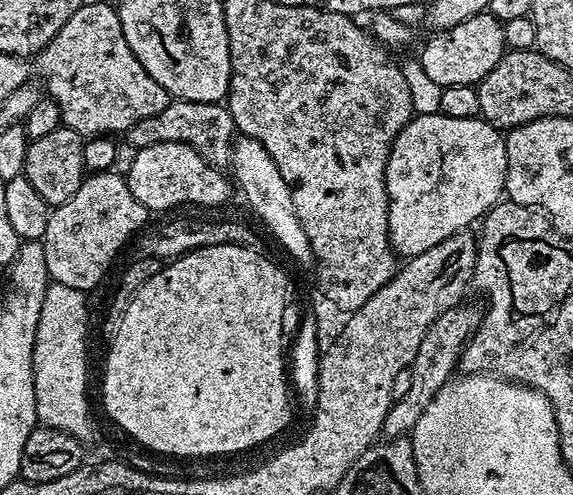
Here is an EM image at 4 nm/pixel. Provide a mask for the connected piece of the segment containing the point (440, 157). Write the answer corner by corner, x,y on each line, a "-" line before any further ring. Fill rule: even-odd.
416,114
410,121
404,125
402,132
394,140
390,148
390,156
386,164
384,179
386,180
386,196
388,197
388,239
392,245
393,251
401,259
417,258
422,252
434,248
434,244
442,244
450,236
454,236
460,230
468,230
471,222
483,219
484,215
501,201
505,193
504,181
506,180
506,144
504,143
505,135
497,127
491,126
483,118
477,116
474,118
463,118
454,120
454,116
445,114

